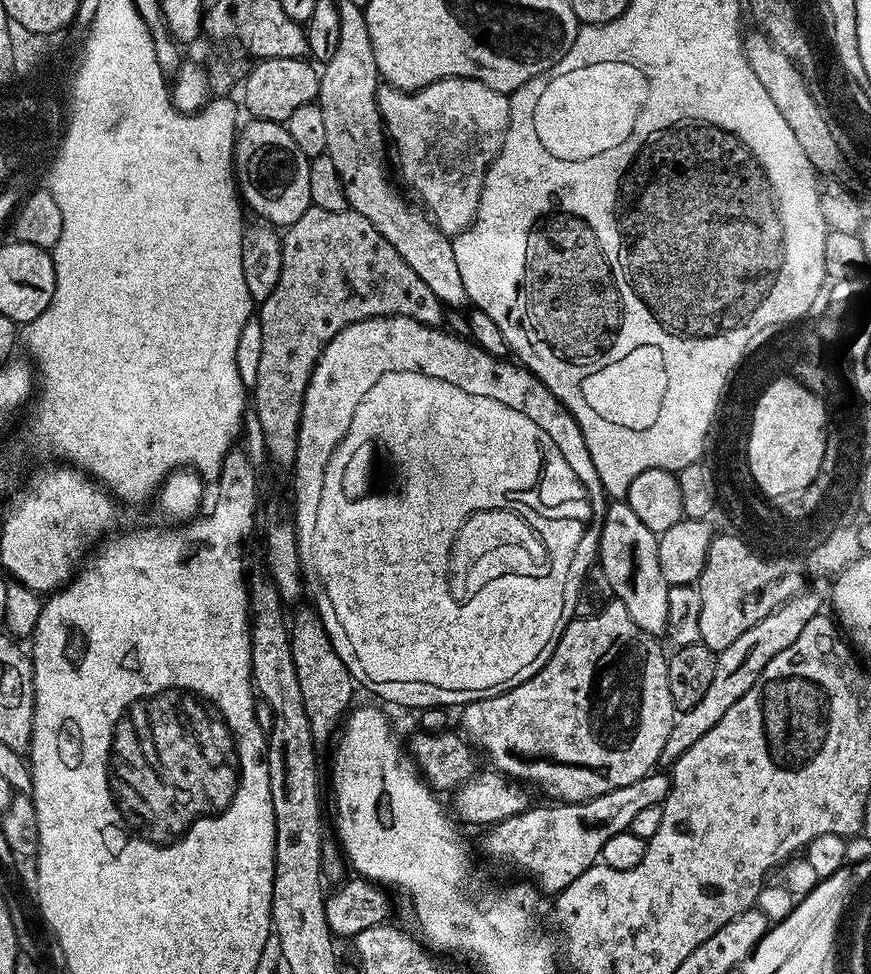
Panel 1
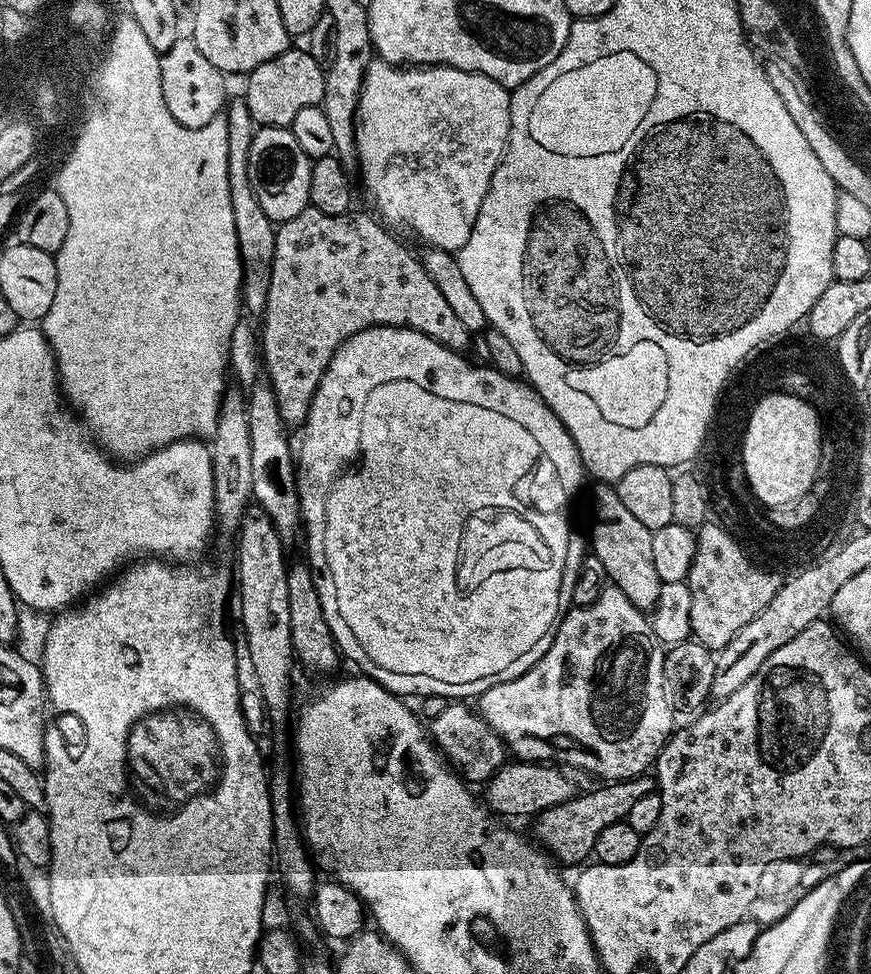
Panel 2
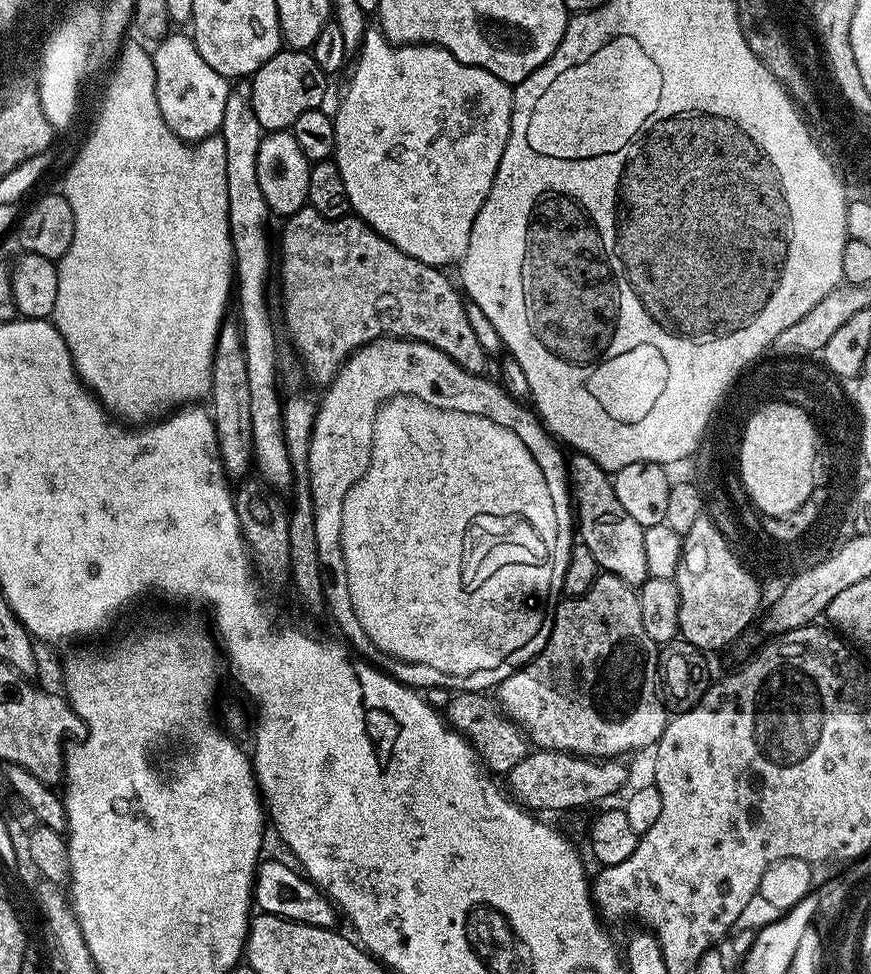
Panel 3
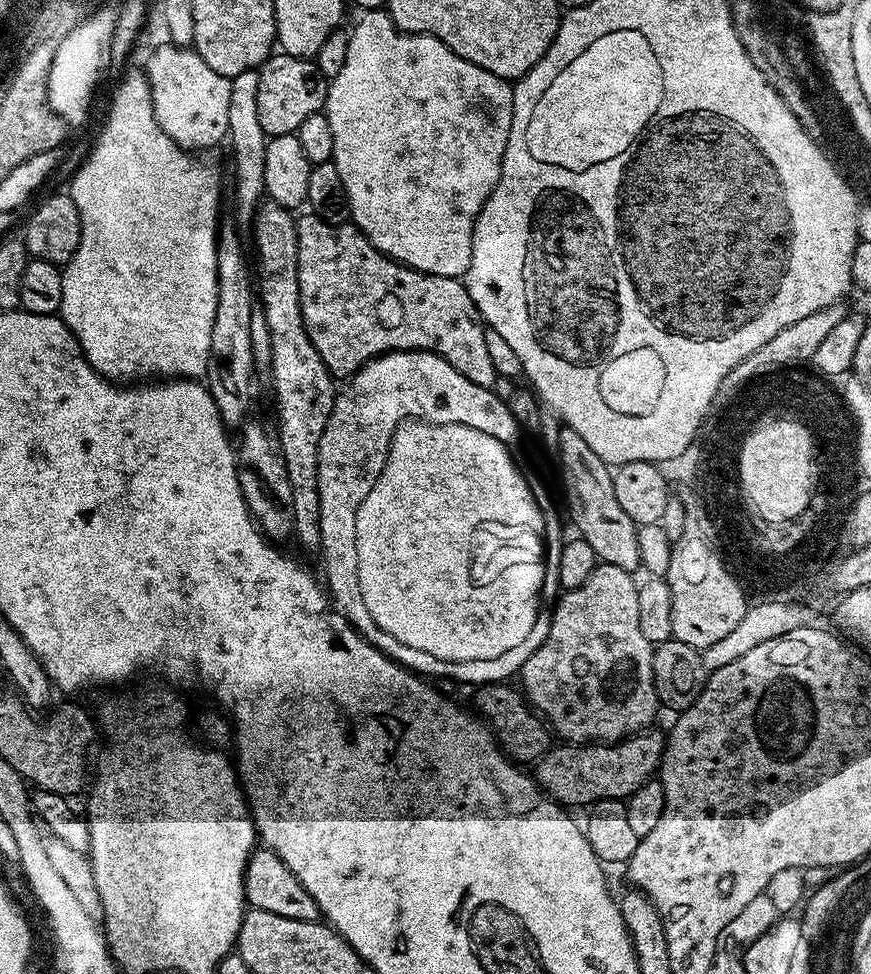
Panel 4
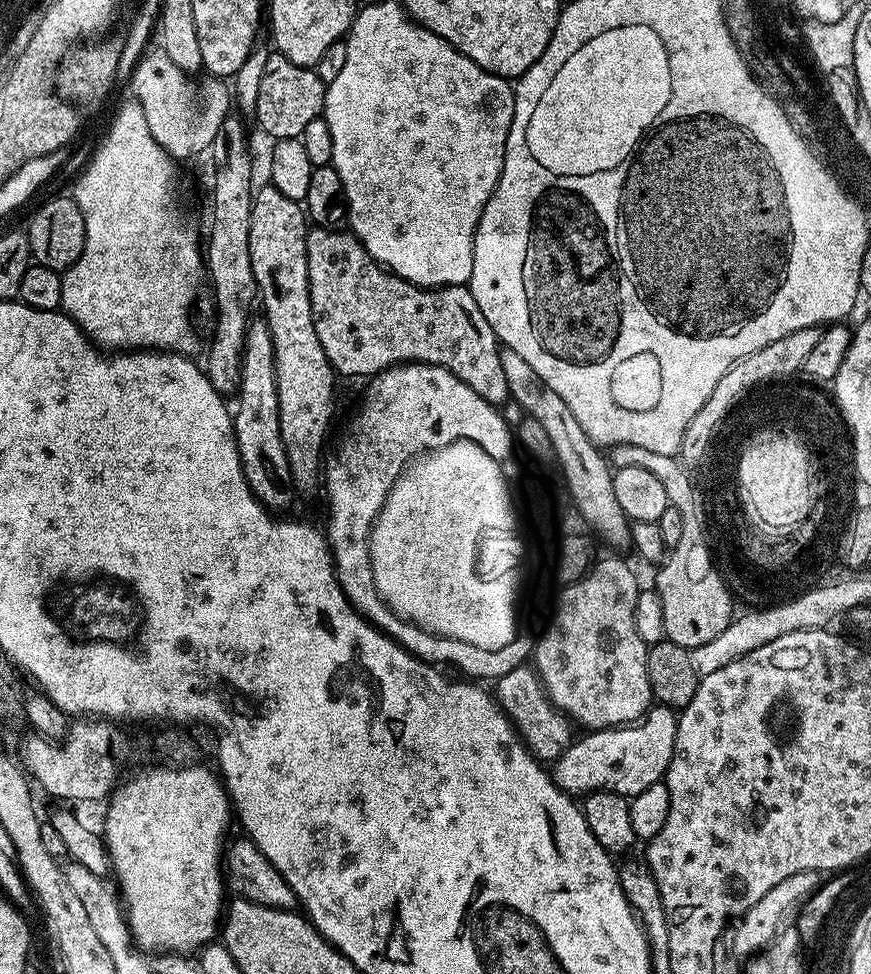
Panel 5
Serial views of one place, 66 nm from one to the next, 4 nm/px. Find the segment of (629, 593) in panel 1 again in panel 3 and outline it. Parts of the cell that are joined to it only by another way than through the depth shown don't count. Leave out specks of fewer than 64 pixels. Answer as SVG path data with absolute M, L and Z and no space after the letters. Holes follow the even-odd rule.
M572 454L567 457L566 471L570 485L570 499L574 505L574 520L578 525L579 543L585 544L594 554L600 570L622 578L622 582L639 586L648 579L646 553L642 538L644 527L618 503L614 494L612 476L589 456Z

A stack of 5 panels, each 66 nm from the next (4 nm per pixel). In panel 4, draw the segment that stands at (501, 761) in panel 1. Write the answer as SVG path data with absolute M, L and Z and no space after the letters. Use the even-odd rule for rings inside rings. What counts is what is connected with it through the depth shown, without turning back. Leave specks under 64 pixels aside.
M597 563L582 586L565 591L555 601L556 609L552 612L552 620L547 621L548 633L542 646L529 652L526 662L520 666L519 687L549 729L559 739L561 736L561 741L591 744L627 740L628 737L645 731L651 725L648 723L656 716L658 701L652 669L654 646L642 634L642 626L638 626L636 578L633 573L622 570L622 566Z

